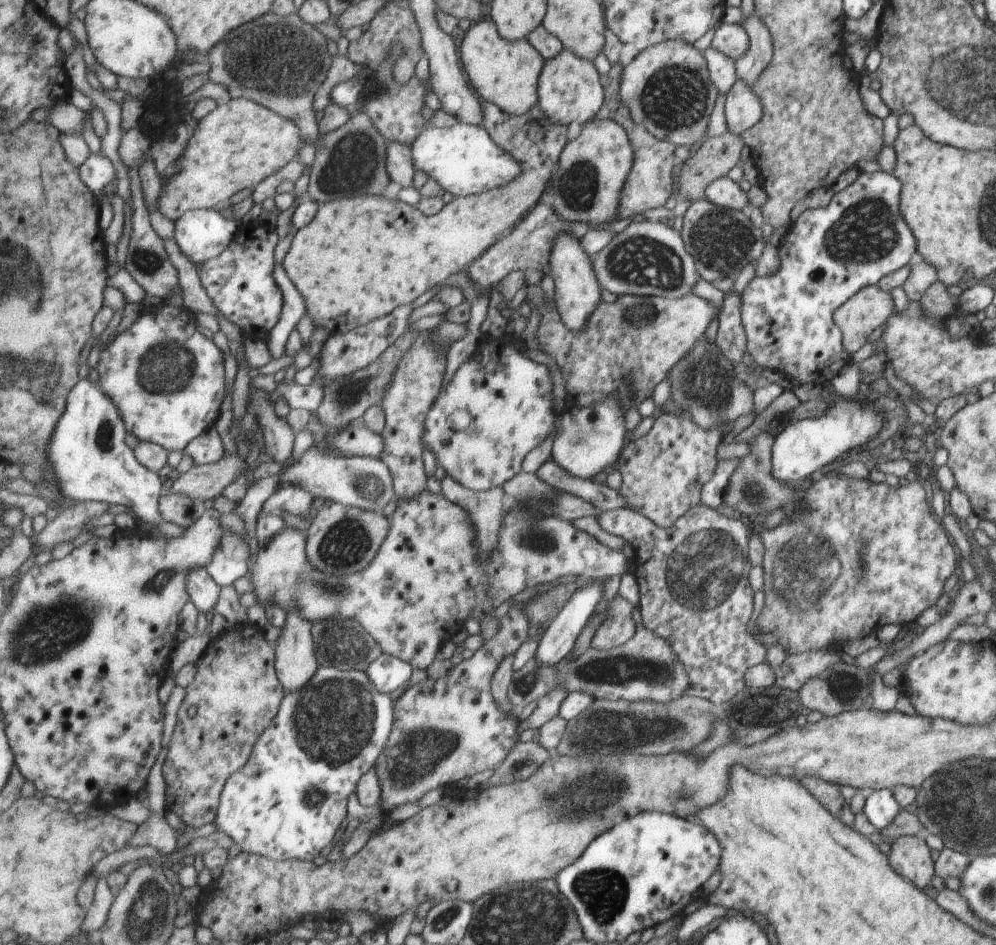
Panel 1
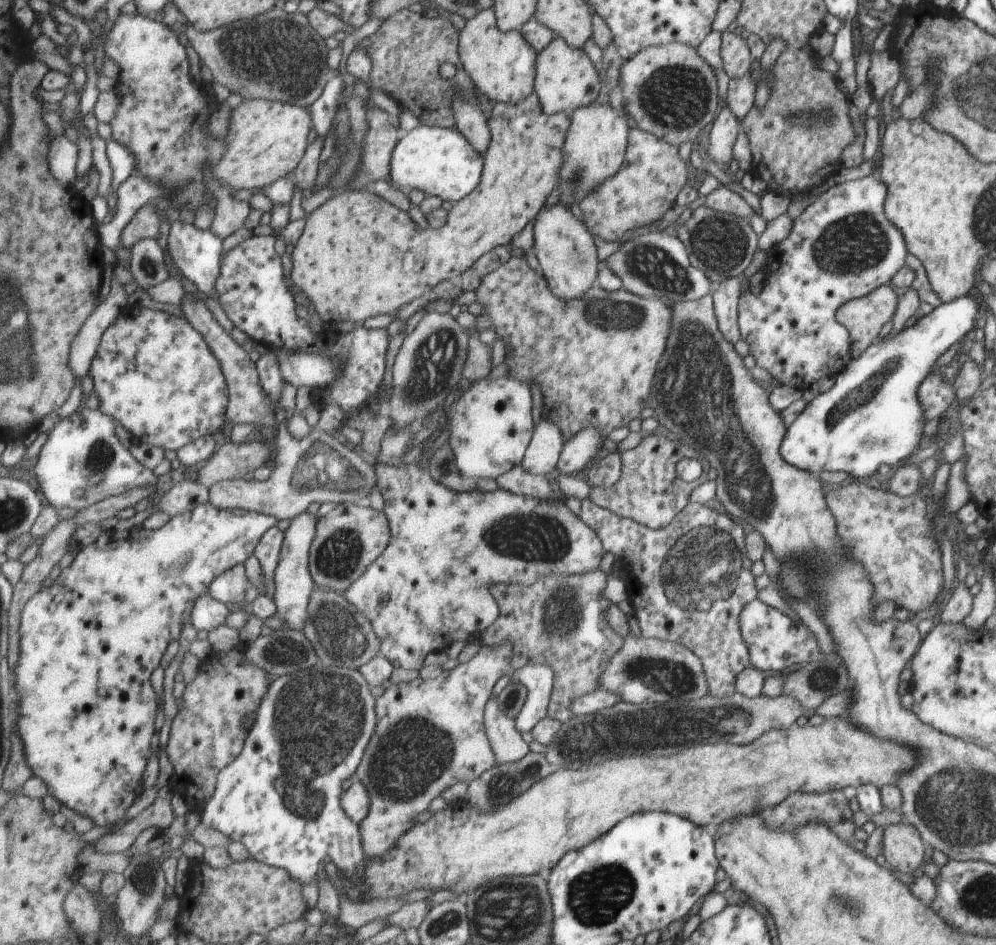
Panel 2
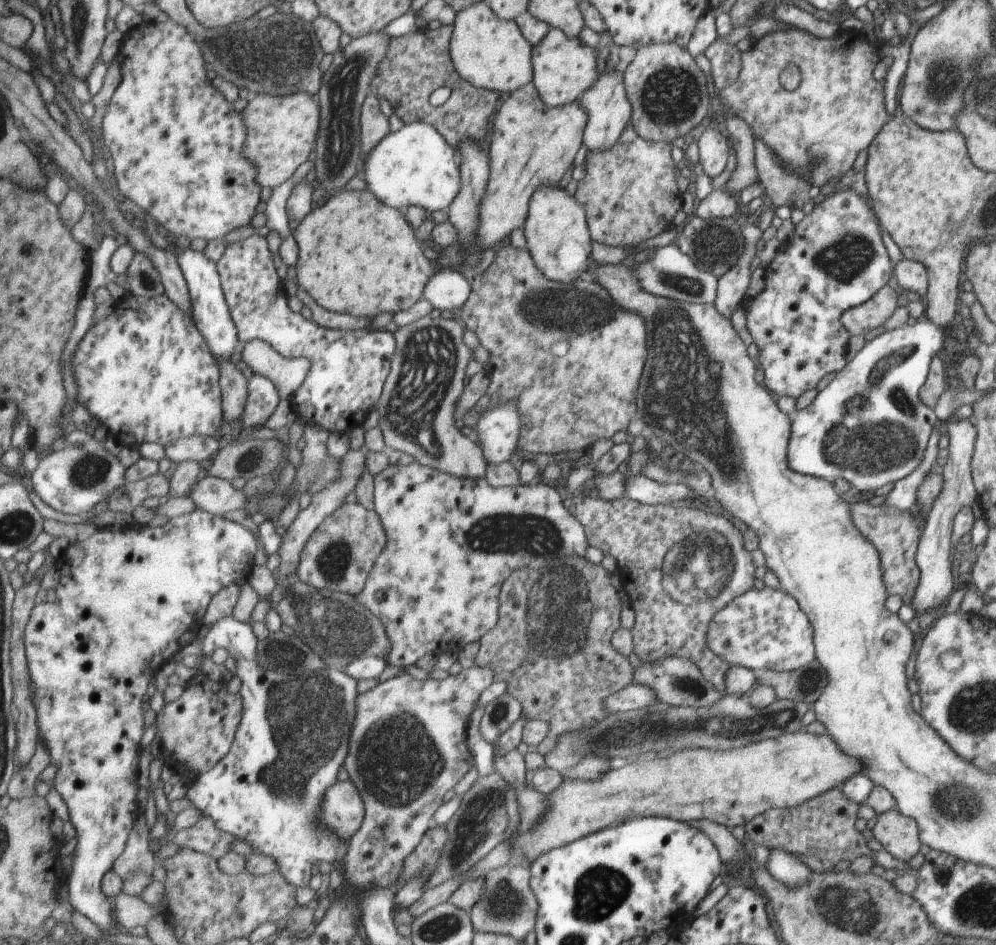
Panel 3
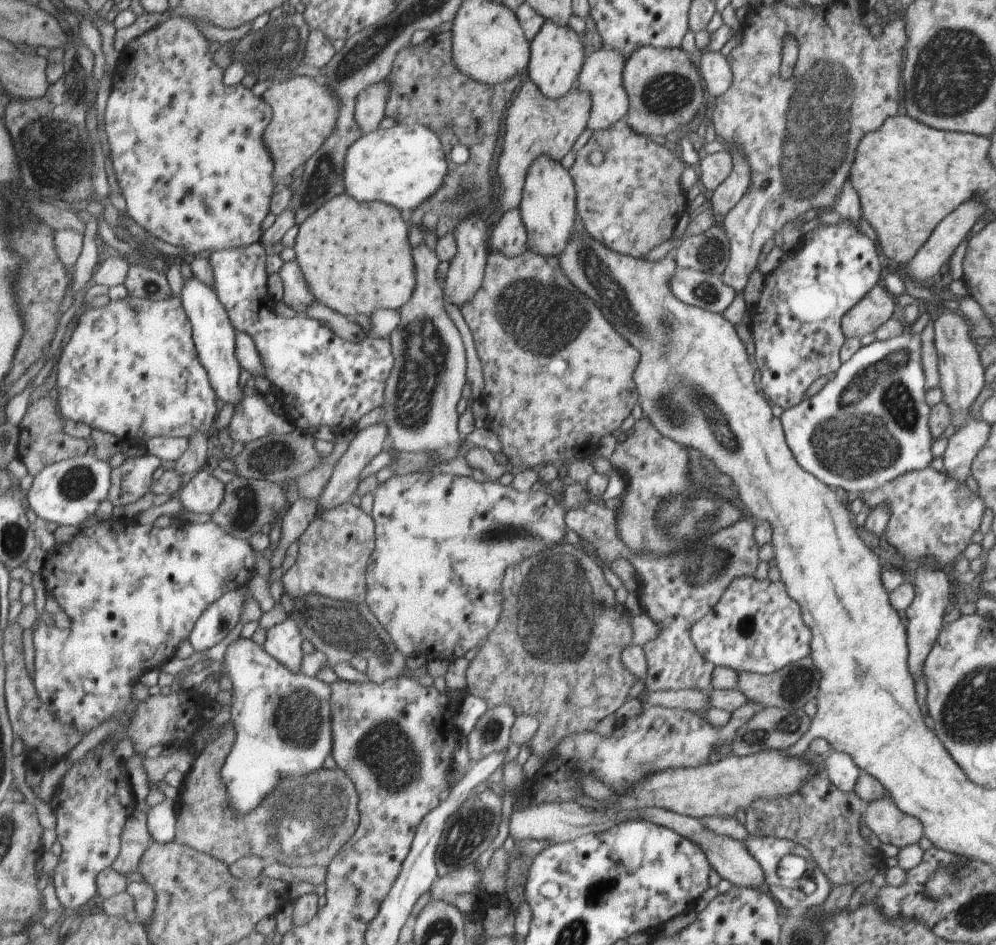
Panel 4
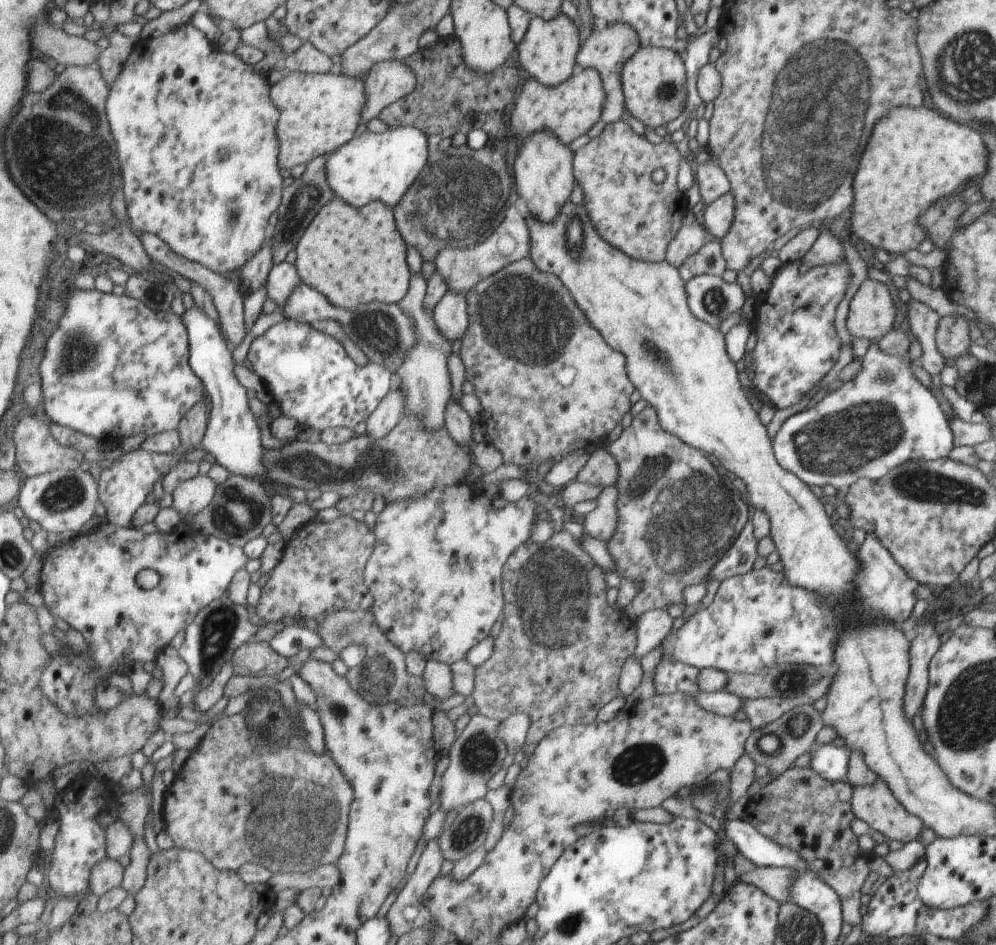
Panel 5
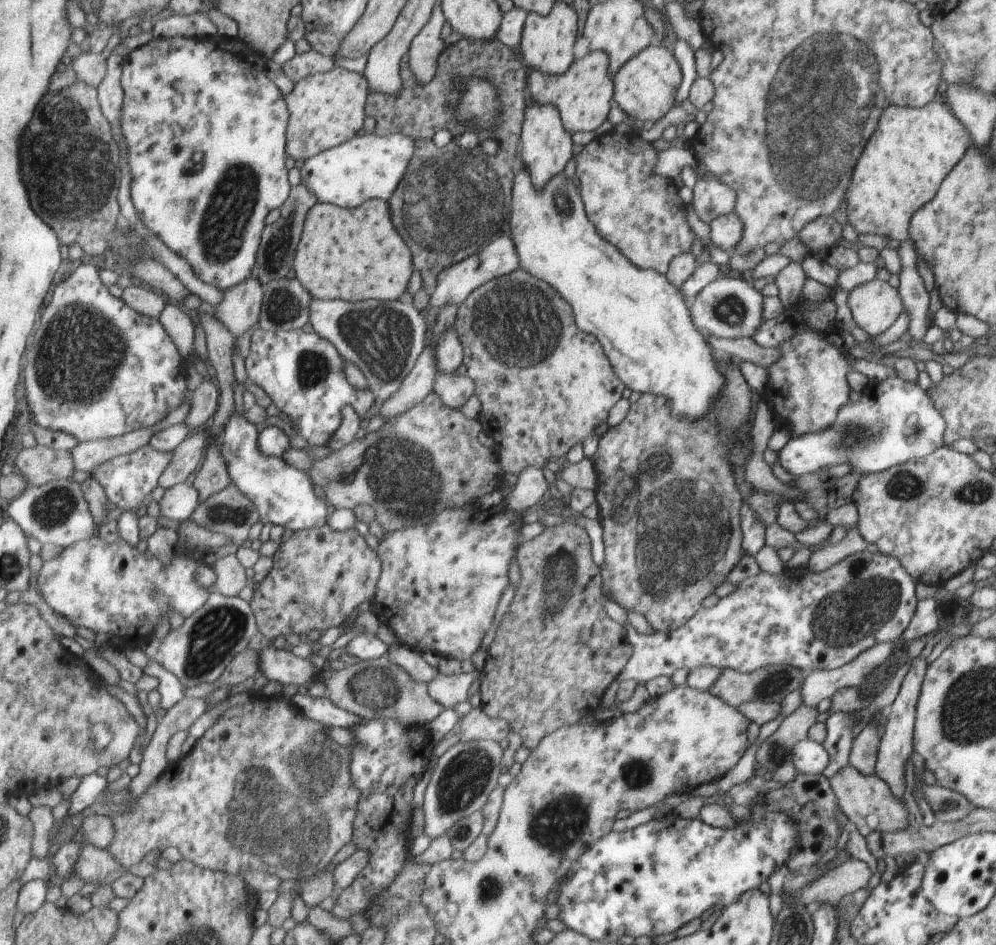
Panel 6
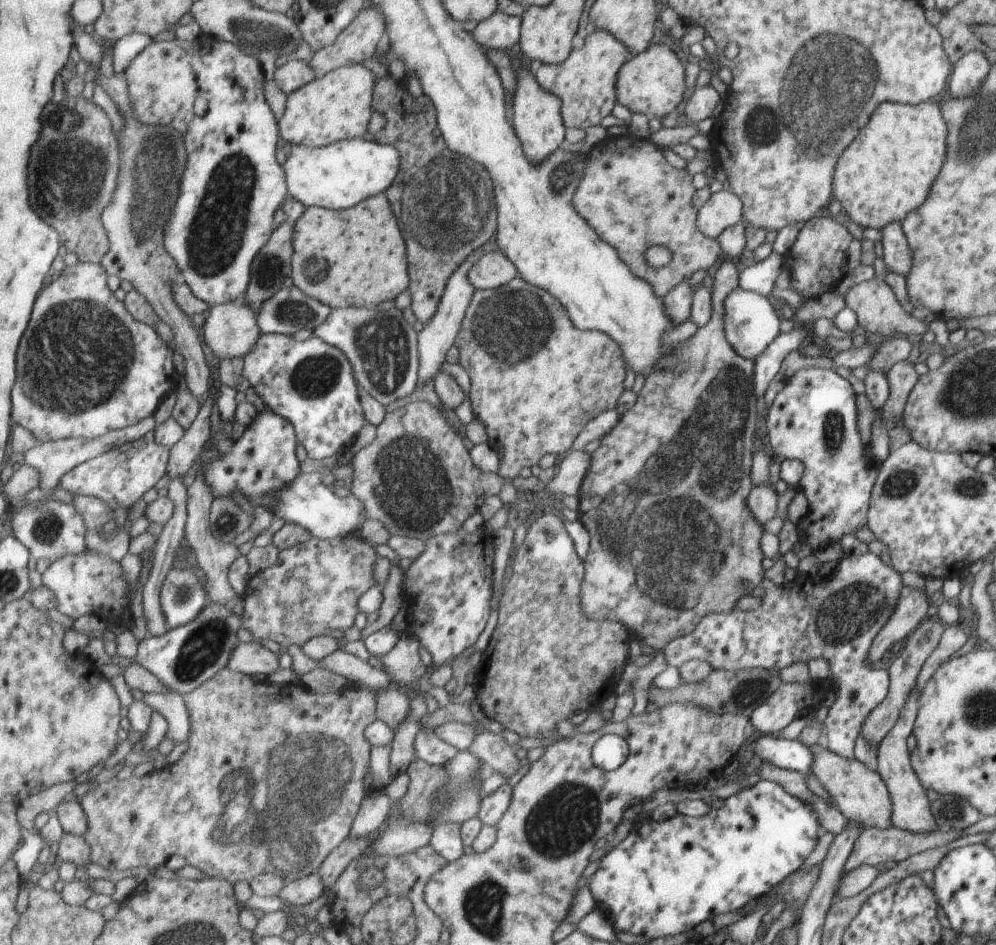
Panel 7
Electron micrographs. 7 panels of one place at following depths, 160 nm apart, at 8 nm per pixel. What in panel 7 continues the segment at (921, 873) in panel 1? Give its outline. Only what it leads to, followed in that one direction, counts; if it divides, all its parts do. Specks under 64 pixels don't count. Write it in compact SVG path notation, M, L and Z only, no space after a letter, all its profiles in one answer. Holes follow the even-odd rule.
M810 745L812 754L809 771L821 788L835 800L835 808L842 813L847 821L860 824L860 830L877 827L884 829L891 822L892 801L883 779L876 772L868 770L863 763L853 759L841 757L829 749L819 745Z

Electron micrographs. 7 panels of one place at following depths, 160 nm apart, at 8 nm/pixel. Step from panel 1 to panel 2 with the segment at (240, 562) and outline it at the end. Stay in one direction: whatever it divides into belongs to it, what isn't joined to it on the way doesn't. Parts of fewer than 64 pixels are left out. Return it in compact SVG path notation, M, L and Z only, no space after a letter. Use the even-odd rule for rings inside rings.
M237 564L235 568L223 572L213 580L210 592L213 598L221 600L224 604L238 604L246 600L251 583L247 575L246 564Z

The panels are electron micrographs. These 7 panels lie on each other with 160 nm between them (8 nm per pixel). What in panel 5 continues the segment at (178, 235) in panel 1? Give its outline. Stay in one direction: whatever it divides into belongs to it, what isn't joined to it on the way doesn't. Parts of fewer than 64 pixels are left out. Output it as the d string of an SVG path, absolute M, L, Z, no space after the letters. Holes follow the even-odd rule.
M196 303L186 310L184 322L189 330L191 367L205 384L206 395L211 404L209 428L203 442L197 448L203 448L216 459L218 464L232 474L246 478L259 478L265 484L283 488L285 483L275 482L269 478L269 468L263 458L266 449L261 440L261 428L257 418L251 412L247 388L235 376L233 349L224 334L222 325L217 324L213 318L209 318L209 314L205 314L205 310Z

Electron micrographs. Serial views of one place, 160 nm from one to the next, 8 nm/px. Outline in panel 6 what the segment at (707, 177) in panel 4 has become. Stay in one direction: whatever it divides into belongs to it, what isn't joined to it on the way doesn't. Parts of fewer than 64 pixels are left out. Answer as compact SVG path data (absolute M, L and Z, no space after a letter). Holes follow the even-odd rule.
M696 180L692 187L692 201L696 215L701 222L709 224L722 215L733 212L736 204L736 191L720 180Z

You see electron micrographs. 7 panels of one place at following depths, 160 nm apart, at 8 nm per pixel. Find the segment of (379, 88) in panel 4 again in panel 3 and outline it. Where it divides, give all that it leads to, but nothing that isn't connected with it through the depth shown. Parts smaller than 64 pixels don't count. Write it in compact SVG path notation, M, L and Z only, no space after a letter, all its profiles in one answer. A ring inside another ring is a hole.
M371 93L365 99L365 106L363 106L363 116L361 116L360 123L363 134L363 164L366 159L366 154L369 154L384 136L389 134L389 120L387 116L381 112L379 108L379 98L377 95Z

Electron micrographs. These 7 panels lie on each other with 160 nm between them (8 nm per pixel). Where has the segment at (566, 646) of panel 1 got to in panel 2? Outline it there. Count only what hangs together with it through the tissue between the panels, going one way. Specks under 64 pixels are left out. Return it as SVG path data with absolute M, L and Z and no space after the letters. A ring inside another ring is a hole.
M545 662L515 669L510 683L521 684L529 690L523 712L517 720L517 730L521 734L532 732L533 728L548 717L552 693L555 688L555 670Z

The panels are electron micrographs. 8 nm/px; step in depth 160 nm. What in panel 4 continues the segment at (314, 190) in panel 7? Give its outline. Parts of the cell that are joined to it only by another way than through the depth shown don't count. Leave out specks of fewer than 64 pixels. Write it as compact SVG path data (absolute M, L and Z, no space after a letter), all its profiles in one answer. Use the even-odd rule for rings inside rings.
M395 124L388 129L377 129L369 134L364 134L347 151L344 164L344 185L346 193L359 202L381 201L392 204L400 211L412 212L428 198L431 198L444 185L447 176L447 154L439 140L439 136L419 124Z

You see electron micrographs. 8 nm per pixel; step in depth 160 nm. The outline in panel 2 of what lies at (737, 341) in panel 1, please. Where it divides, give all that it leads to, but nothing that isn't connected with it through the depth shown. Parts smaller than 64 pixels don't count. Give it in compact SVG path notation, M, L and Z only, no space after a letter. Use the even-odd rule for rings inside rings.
M741 276L727 278L714 285L711 293L717 326L729 342L742 340L740 323L737 322L737 318L740 317L740 299L743 295L741 282Z

